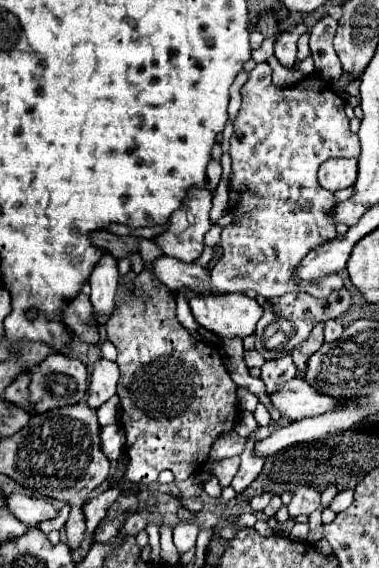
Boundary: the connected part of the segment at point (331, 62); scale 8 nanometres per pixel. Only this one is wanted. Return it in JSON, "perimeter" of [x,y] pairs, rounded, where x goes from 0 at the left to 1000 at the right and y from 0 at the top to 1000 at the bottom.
{"perimeter":[[[855,28],[818,53],[818,88],[823,88],[823,102],[834,116],[828,130],[855,134],[865,144],[892,141],[908,130],[897,106],[887,99],[887,88],[876,81],[887,46],[892,39],[876,28]]]}

